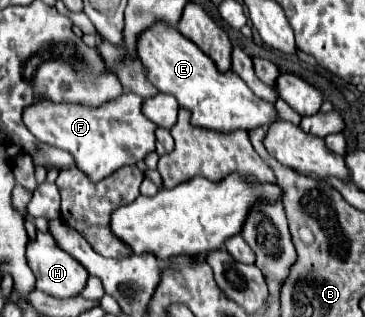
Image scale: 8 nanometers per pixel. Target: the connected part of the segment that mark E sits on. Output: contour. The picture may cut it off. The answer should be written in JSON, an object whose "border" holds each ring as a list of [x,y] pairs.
{"border":[[[165,21],[153,23],[137,37],[137,55],[145,67],[147,79],[161,93],[173,95],[183,109],[189,109],[195,127],[213,131],[249,131],[255,127],[267,127],[277,119],[275,105],[255,97],[233,71],[217,71],[215,63],[195,43]]]}

